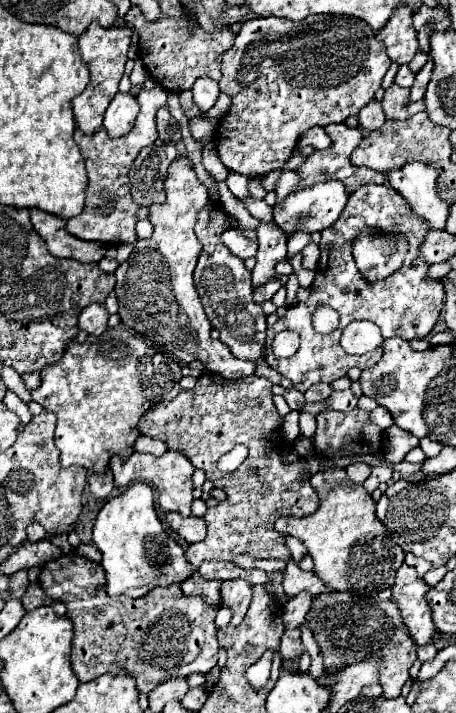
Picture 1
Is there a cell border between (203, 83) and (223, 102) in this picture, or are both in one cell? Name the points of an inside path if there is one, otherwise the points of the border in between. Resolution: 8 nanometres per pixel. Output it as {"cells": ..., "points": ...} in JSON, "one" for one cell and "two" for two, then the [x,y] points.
{"cells":"two","points":[[204,114],[208,110],[210,110],[210,108],[212,108],[214,104],[216,104],[221,92]]}

